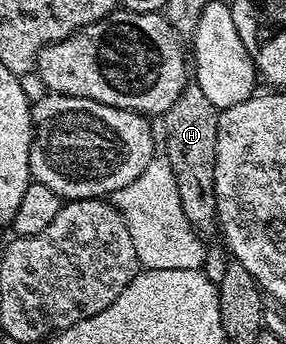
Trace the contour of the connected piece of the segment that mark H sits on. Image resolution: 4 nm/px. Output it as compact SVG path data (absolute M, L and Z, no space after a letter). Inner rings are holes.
M188 84L176 96L176 104L168 108L161 119L164 132L164 157L172 164L176 176L177 192L181 207L190 224L199 233L217 229L215 204L215 158L218 139L218 115L220 111L200 92L196 84Z

